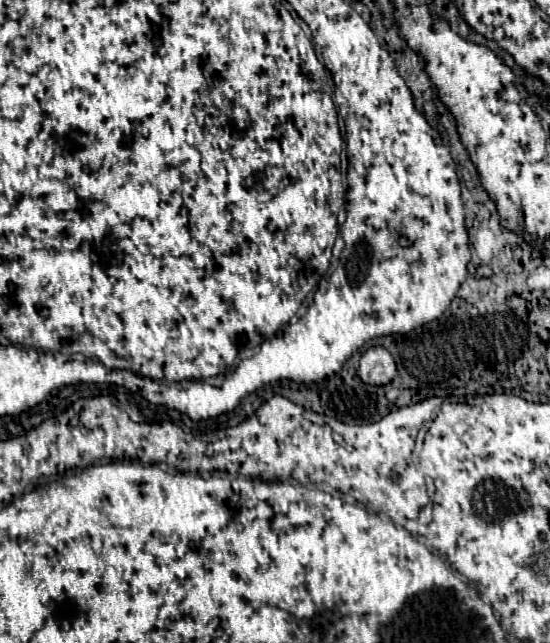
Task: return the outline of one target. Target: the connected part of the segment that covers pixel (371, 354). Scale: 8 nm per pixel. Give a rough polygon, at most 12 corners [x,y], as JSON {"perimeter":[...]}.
{"perimeter":[[387,349],[361,355],[357,373],[367,385],[387,385],[397,369]]}

